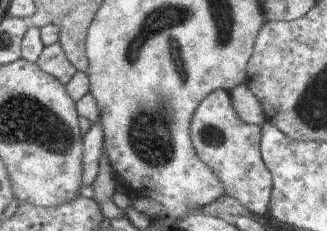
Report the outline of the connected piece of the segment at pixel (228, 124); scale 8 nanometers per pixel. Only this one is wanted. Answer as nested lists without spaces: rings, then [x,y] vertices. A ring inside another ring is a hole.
[[[212,91],[200,103],[190,123],[190,136],[196,156],[212,169],[224,193],[240,201],[252,215],[264,215],[269,209],[273,179],[261,157],[261,127],[242,121],[229,92]]]

